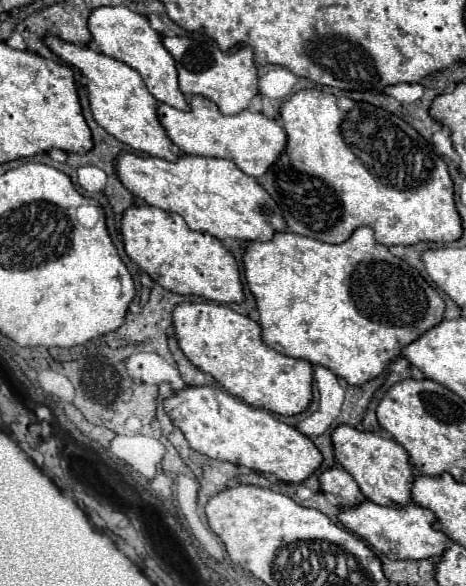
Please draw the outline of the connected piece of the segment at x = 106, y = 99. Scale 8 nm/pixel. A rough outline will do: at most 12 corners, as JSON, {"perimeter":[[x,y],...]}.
{"perimeter":[[57,37],[87,77],[93,117],[139,153],[169,159],[157,99],[129,65]]}

